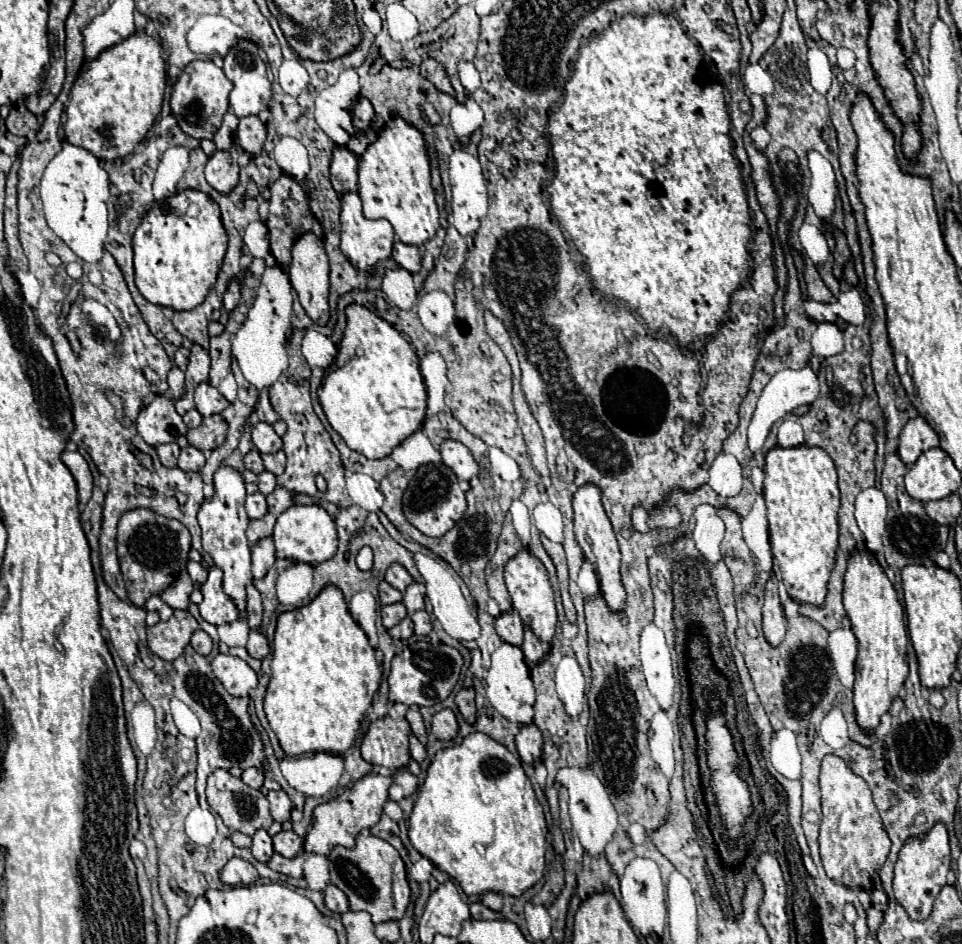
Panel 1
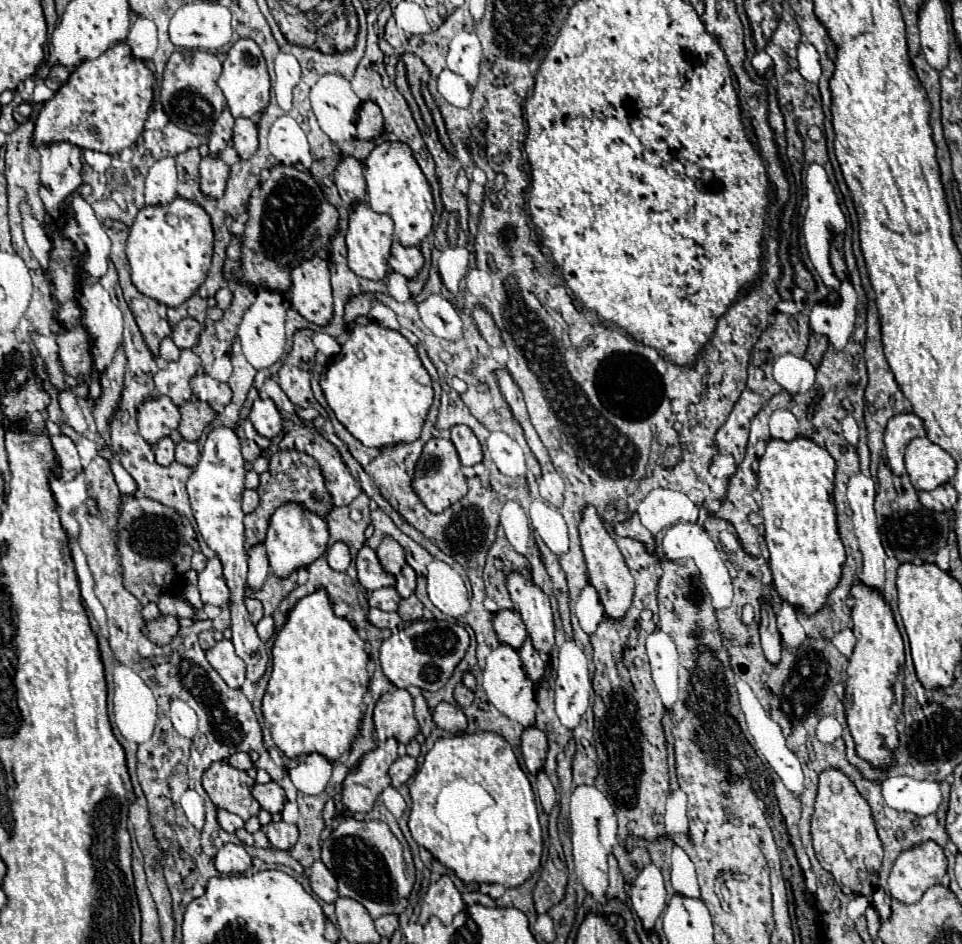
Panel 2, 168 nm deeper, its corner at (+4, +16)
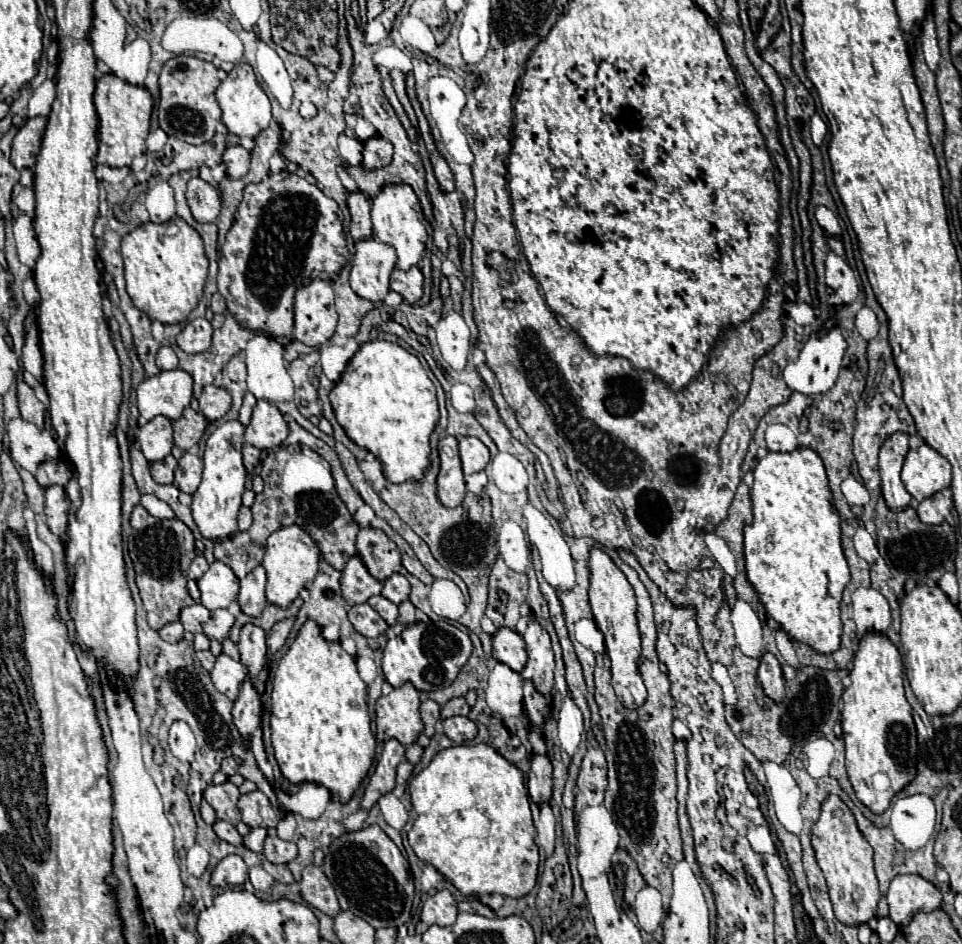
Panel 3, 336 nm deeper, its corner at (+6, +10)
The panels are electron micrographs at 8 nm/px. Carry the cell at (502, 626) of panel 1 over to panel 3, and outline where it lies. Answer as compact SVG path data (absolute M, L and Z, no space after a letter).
M502 626L492 636L492 656L498 662L504 662L512 670L520 672L526 664L526 644L522 642L522 636L518 632Z

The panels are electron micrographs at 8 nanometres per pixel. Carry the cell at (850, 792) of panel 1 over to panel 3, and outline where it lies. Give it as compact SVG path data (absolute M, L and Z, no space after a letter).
M834 794L822 802L818 822L812 826L812 848L820 870L828 882L834 914L844 924L862 924L876 914L880 890L874 872L874 850L858 830L856 818L850 808Z

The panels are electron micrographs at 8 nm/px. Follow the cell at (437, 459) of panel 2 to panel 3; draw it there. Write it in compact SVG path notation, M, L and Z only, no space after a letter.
M454 436L442 438L438 444L438 454L440 454L440 472L436 478L438 502L446 508L456 508L462 504L466 494L456 438Z

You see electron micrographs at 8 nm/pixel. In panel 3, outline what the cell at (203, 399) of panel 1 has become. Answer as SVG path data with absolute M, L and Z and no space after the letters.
M206 386L198 398L200 404L200 412L208 418L208 420L218 420L222 418L230 406L232 406L232 396L218 386Z

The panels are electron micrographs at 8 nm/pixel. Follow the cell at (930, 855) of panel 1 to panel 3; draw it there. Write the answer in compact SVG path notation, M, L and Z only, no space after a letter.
M920 874L894 876L886 898L890 906L890 918L898 926L906 926L918 910L930 912L942 904L940 888Z

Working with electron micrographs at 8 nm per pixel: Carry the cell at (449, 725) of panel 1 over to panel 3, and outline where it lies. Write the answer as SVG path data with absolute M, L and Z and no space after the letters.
M466 716L446 718L446 720L442 720L442 728L444 728L444 734L456 744L470 742L476 736L476 732L478 732L476 724L470 718L466 718Z

